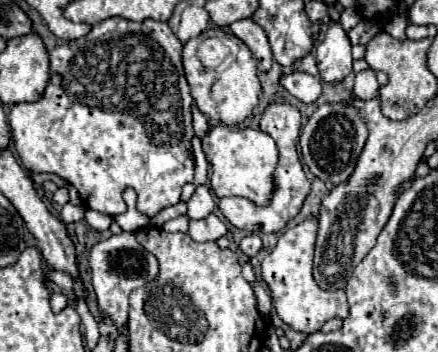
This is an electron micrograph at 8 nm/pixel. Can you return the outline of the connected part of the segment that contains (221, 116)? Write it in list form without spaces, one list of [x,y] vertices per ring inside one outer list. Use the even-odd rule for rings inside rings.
[[[211,28],[211,30],[205,30],[203,34],[199,34],[197,38],[191,38],[185,46],[183,46],[183,68],[185,68],[185,76],[187,76],[187,82],[191,86],[191,96],[195,98],[195,104],[199,106],[199,110],[215,120],[215,122],[221,122],[221,124],[227,124],[227,126],[233,126],[233,124],[239,124],[243,122],[247,116],[251,116],[253,108],[257,106],[259,102],[259,94],[261,94],[261,86],[259,86],[259,78],[257,78],[257,62],[253,58],[253,54],[249,52],[249,48],[235,38],[235,42],[239,44],[239,54],[237,54],[237,60],[235,60],[235,66],[229,66],[225,70],[209,70],[205,68],[195,50],[197,50],[197,44],[203,42],[205,38],[209,36],[229,36],[227,32],[219,30],[219,28]]]

